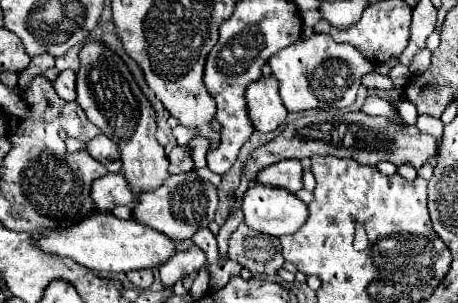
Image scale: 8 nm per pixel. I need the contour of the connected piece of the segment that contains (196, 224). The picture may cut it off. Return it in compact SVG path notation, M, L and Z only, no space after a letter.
M187 171L179 175L169 175L155 191L141 193L139 203L135 203L133 207L133 217L139 223L155 227L157 231L169 235L171 239L191 239L197 229L207 227L213 221L217 203L217 187L203 181L195 171Z

